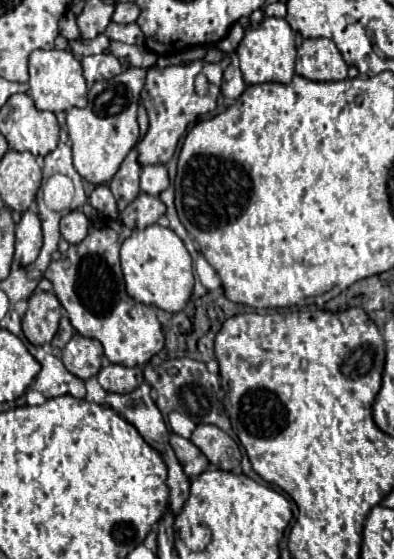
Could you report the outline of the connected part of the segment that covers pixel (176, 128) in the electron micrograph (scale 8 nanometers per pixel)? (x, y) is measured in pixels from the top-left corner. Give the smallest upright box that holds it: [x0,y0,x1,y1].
[136,54,231,167]

